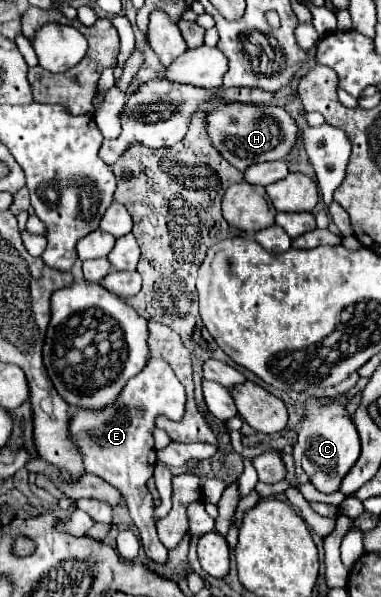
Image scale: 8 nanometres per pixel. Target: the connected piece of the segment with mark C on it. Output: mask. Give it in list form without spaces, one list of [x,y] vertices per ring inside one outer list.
[[[321,396],[309,398],[305,402],[305,418],[299,430],[299,446],[303,448],[303,470],[315,484],[315,488],[323,494],[331,494],[339,490],[341,480],[349,472],[349,468],[357,462],[361,452],[361,442],[353,418],[347,412],[347,406],[337,396]]]

